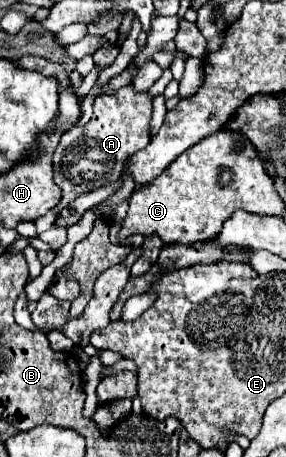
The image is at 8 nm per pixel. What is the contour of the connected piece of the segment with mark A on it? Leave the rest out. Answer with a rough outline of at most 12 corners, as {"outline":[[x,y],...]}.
{"outline":[[130,85],[96,97],[88,125],[62,135],[64,195],[114,183],[150,143],[152,99]]}

